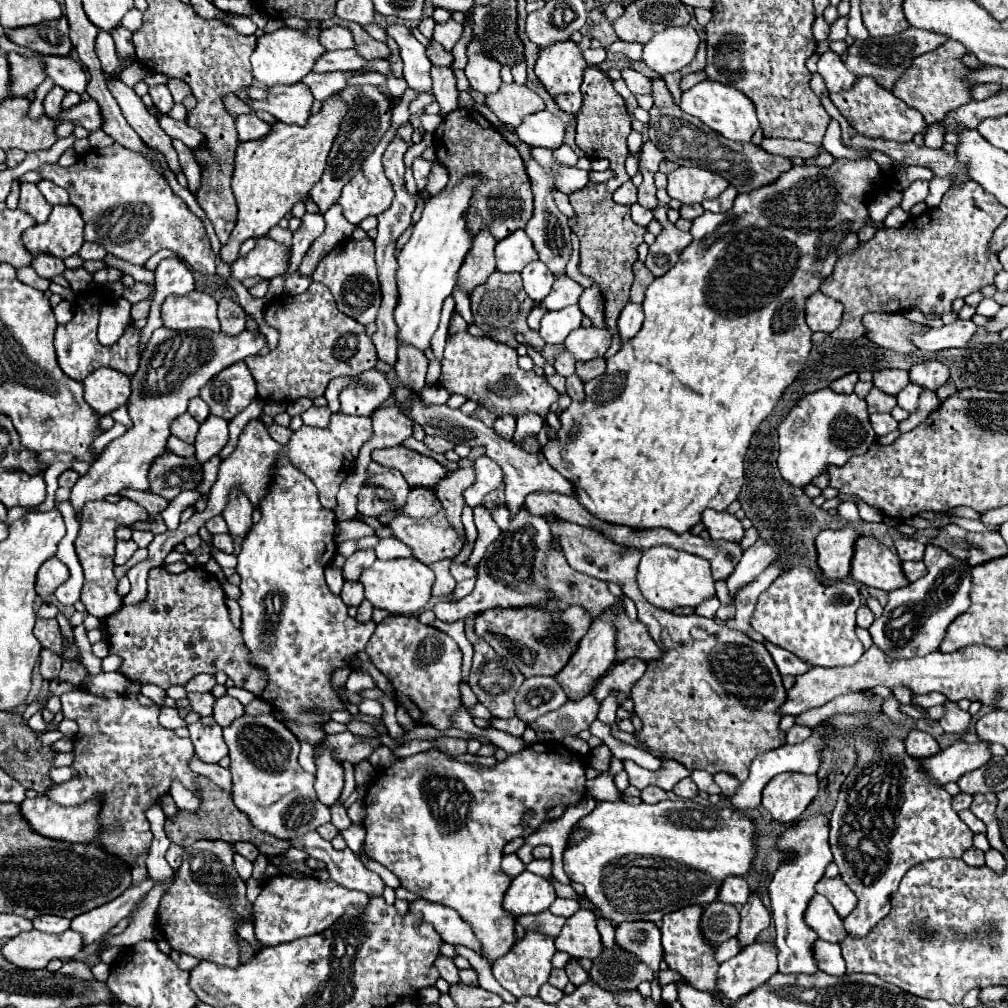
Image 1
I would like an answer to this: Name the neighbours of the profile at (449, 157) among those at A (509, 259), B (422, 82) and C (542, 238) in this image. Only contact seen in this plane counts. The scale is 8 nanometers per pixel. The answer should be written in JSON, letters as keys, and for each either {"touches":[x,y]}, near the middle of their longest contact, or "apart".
{"A":{"touches":[510,233]},"B":"apart","C":{"touches":[531,193]}}

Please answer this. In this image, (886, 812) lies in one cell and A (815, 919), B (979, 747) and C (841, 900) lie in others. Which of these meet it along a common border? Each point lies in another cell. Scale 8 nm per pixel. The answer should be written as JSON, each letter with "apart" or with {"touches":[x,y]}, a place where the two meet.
{"A":{"touches":[844,926]},"B":{"touches":[922,768]},"C":{"touches":[852,892]}}

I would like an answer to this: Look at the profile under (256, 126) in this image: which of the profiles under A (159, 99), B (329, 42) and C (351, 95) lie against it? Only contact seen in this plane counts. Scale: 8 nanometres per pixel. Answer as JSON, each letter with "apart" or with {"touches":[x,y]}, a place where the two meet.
{"A":"apart","B":"apart","C":"apart"}

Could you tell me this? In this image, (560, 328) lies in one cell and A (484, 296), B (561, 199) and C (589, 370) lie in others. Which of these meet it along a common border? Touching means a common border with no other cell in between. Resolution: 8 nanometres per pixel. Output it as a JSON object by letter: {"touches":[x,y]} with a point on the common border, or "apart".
{"A":{"touches":[541,337]},"B":"apart","C":"apart"}

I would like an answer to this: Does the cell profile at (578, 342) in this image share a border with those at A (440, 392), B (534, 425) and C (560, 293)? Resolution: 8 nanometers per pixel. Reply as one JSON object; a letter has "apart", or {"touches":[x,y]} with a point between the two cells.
{"A":"apart","B":"apart","C":"apart"}

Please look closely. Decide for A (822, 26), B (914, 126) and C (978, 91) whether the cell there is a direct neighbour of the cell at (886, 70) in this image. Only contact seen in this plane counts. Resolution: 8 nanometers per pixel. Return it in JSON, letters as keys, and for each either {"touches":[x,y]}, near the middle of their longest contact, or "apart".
{"A":"apart","B":{"touches":[876,82]},"C":"apart"}

